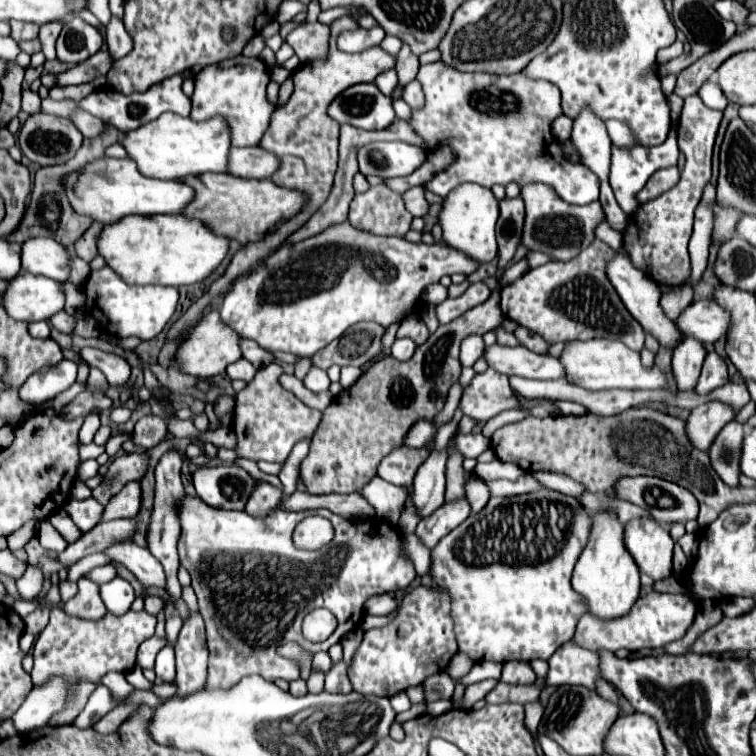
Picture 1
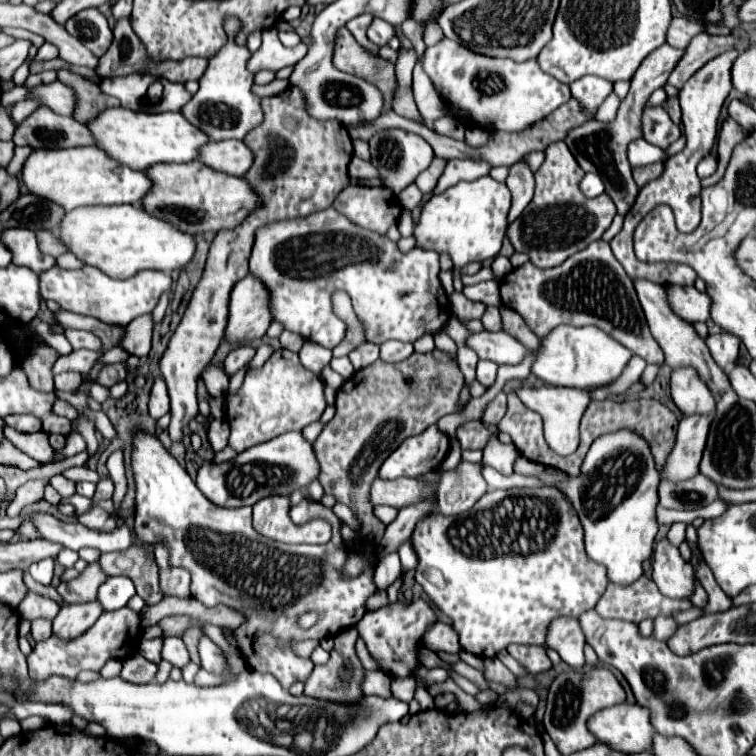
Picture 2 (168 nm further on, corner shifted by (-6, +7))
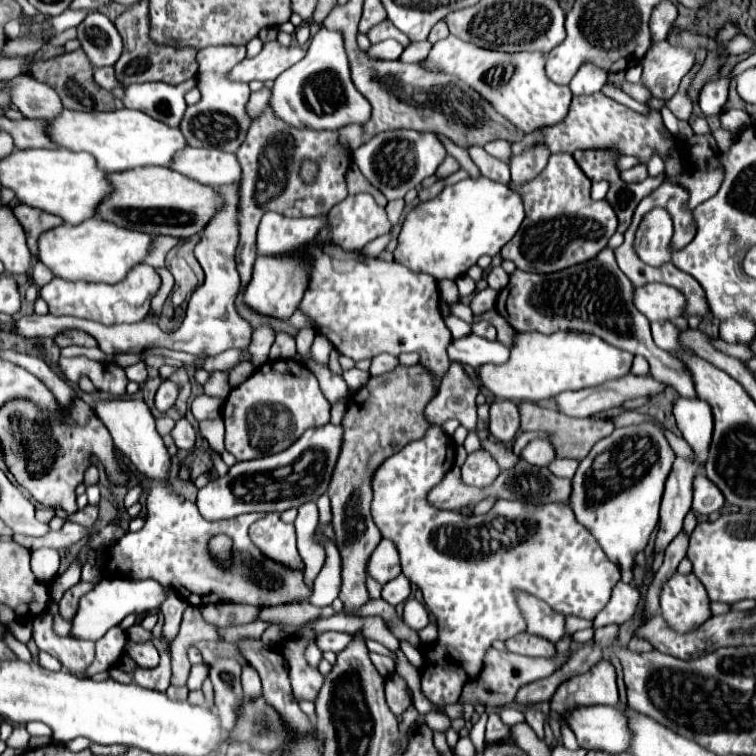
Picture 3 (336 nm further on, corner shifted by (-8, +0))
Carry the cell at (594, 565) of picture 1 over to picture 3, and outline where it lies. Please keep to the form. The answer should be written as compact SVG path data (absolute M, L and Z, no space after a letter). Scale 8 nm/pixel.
M643 422L635 426L615 428L609 438L599 440L585 460L581 460L579 470L573 478L573 494L571 494L571 508L581 524L585 524L591 534L597 538L605 554L621 568L633 568L633 552L645 550L649 544L651 532L657 528L659 522L659 504L665 488L665 480L669 476L669 468L673 466L675 452L669 448L665 432L661 426L653 422Z

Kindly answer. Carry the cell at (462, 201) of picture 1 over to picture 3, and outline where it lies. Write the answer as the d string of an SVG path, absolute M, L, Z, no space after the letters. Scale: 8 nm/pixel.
M485 176L479 178L465 178L457 184L449 184L445 186L437 198L421 202L419 206L415 206L403 220L399 238L397 238L397 248L393 252L393 258L399 264L405 264L407 268L411 268L411 272L417 274L429 274L433 276L437 282L439 280L457 280L461 276L465 276L465 272L477 264L477 260L481 256L495 256L515 234L517 228L521 226L525 218L523 212L523 200L505 184L493 182Z

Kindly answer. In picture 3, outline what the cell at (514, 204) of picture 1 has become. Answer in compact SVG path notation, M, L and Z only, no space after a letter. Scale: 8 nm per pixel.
M545 144L529 148L529 152L521 152L521 156L511 160L511 180L515 184L525 184L533 180L545 168L549 156L551 152L545 148Z

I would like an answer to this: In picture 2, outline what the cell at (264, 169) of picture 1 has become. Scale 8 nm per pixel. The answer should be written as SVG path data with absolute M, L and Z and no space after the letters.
M237 139L209 141L201 149L199 161L203 161L205 165L211 165L215 171L243 177L247 169L253 165L255 155L243 141L237 141Z

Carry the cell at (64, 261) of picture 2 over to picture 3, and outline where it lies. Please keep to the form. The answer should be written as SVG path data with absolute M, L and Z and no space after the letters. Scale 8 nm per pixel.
M37 262L37 266L33 268L33 280L35 280L35 284L41 288L41 286L45 286L51 278L53 278L53 272L51 272L47 266L43 266L41 262Z

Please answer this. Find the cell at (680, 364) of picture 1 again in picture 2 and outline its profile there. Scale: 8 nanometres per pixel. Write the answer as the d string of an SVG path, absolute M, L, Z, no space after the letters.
M681 367L671 373L671 397L675 405L683 411L683 415L693 413L713 413L715 401L707 385L695 369Z

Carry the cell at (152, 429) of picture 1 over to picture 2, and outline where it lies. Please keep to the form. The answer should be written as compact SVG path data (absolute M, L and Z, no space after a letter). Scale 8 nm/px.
M157 377L151 389L151 397L149 397L149 415L153 419L161 419L163 415L169 413L169 395L167 395L167 387L163 377Z

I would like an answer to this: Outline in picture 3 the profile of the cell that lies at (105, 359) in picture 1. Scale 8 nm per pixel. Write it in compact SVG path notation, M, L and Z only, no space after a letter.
M63 332L61 336L55 336L55 342L65 348L69 344L81 344L81 346L95 346L95 338L87 332Z

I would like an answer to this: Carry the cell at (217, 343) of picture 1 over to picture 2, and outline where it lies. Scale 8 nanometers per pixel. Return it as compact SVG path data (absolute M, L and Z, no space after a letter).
M247 275L231 291L225 339L231 345L245 345L251 339L261 339L271 321L267 289L253 275Z

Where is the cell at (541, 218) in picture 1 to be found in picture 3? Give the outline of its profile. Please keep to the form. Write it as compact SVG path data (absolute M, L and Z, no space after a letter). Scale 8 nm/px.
M551 154L549 164L535 180L531 180L529 184L523 184L521 188L513 188L513 182L509 182L509 188L521 196L527 216L525 216L519 232L515 234L515 238L509 244L505 244L505 248L501 250L501 256L503 256L503 260L515 262L515 266L519 270L551 274L551 272L559 272L563 268L581 264L585 260L591 260L607 246L609 238L617 230L617 216L615 216L611 204L607 200L595 202L589 196L591 180L581 172L581 168L575 164L571 154Z

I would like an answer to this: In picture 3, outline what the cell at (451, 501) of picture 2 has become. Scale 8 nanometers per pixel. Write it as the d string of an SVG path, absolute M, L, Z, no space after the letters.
M485 448L471 452L461 468L463 482L469 486L489 486L499 476L499 472L501 468L497 468L497 462L493 462L493 456L489 456Z

